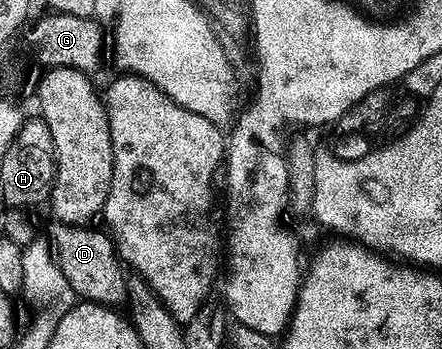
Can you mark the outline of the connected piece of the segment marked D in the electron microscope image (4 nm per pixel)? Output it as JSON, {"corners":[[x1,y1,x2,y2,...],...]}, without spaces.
{"corners":[[62,224,52,227,49,234,53,239,55,261,59,263,65,279,72,285,73,292,80,299,112,308,118,307,127,296,127,278,125,273,123,274,124,267,116,255,114,241,102,229,87,230,91,228]]}

